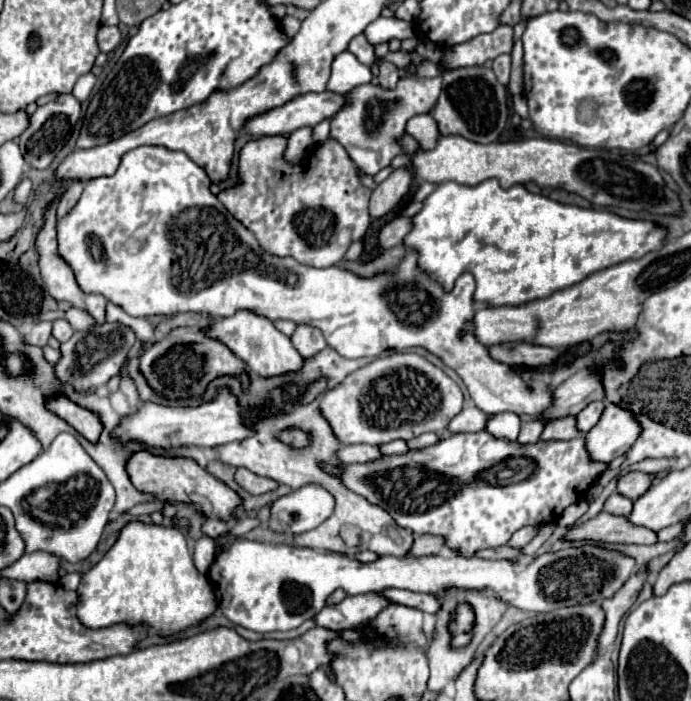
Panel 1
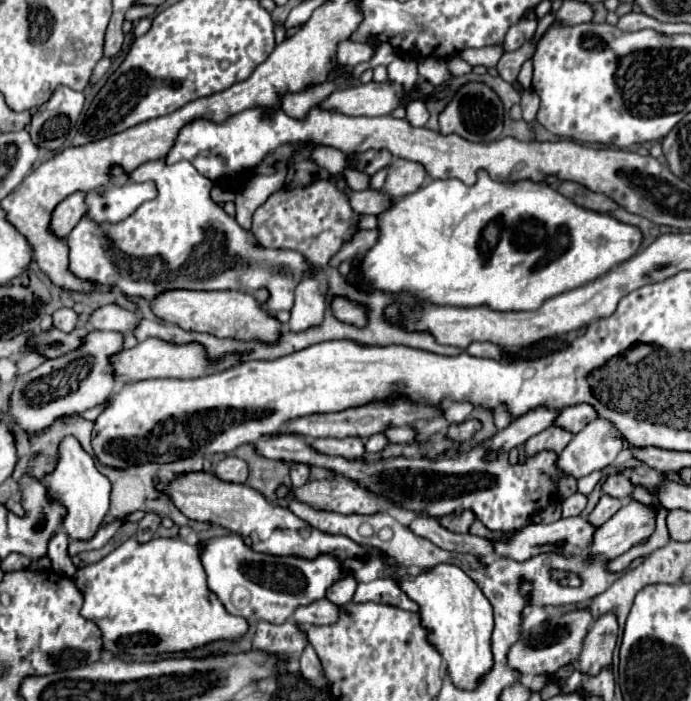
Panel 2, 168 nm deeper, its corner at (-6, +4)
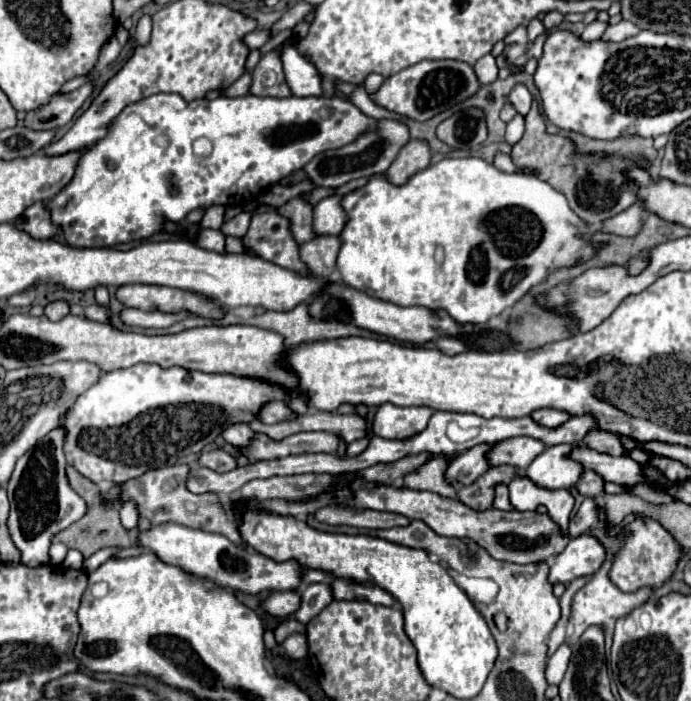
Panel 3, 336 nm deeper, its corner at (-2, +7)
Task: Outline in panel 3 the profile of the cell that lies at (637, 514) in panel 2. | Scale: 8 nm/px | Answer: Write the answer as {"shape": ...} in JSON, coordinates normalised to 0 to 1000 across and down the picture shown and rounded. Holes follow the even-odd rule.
{"shape":[[[858,765],[826,767],[812,790],[795,807],[795,830],[818,833],[841,822],[855,822],[876,799],[876,782]]]}

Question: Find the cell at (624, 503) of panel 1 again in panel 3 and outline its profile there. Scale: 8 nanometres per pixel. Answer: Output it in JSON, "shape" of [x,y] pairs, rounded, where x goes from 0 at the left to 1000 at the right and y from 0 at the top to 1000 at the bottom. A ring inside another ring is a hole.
{"shape":[[[844,713],[844,719],[835,728],[832,739],[823,745],[823,762],[826,762],[826,767],[849,762],[852,753],[864,745],[864,736],[867,736],[867,730],[864,730],[861,713]]]}

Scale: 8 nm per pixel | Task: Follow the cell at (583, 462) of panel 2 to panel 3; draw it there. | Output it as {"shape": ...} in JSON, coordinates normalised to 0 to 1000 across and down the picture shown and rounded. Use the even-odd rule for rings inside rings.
{"shape":[[[806,633],[792,639],[757,670],[757,676],[789,699],[826,696],[832,685],[838,685],[838,673],[844,673],[832,656],[821,656],[821,645],[826,645],[829,636],[832,633]]]}

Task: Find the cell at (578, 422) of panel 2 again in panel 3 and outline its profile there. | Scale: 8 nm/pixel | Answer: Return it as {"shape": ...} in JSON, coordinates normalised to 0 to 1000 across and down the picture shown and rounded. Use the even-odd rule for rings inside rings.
{"shape":[[[783,582],[783,585],[768,588],[768,596],[771,596],[777,605],[783,605],[783,608],[806,611],[809,605],[821,602],[826,593],[821,593],[821,588],[809,588],[809,585],[800,585],[800,582]]]}

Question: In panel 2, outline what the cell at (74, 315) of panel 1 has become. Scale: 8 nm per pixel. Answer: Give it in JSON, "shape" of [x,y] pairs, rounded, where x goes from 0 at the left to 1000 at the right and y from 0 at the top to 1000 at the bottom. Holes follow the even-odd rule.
{"shape":[[[166,432],[161,435],[149,435],[143,441],[137,441],[129,452],[129,464],[135,469],[146,469],[146,472],[175,472],[184,475],[195,466],[198,461],[198,449],[192,444],[184,444]]]}

